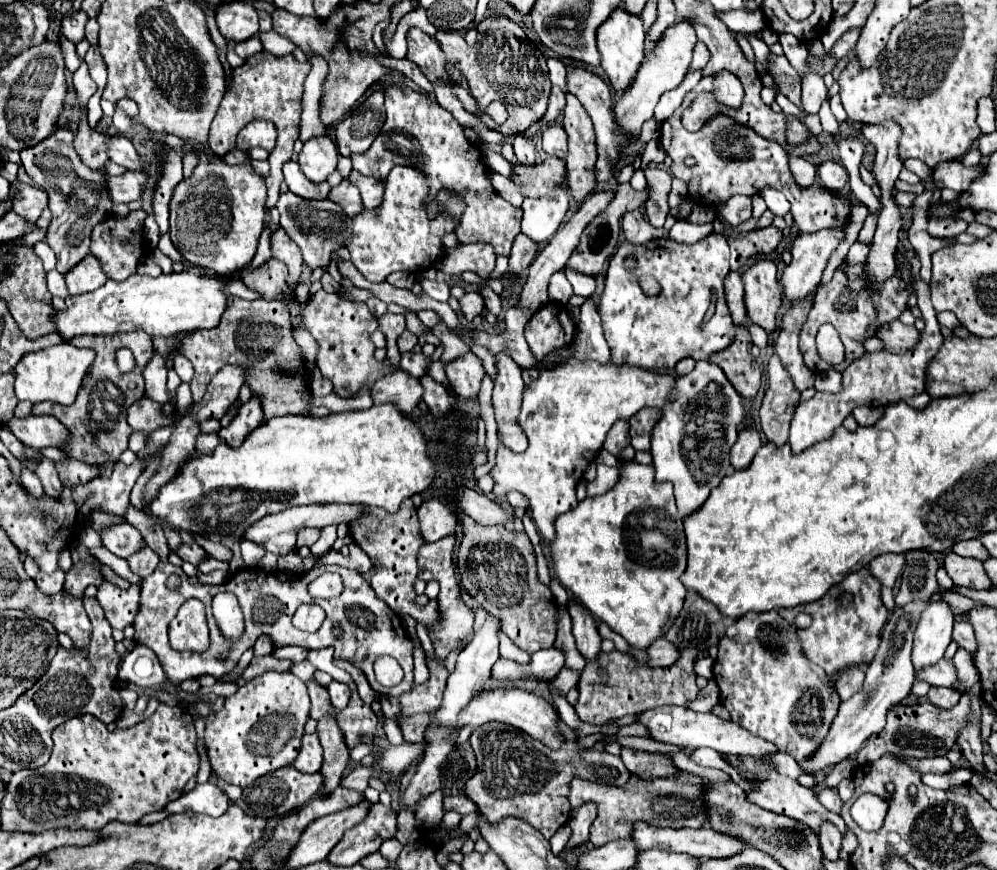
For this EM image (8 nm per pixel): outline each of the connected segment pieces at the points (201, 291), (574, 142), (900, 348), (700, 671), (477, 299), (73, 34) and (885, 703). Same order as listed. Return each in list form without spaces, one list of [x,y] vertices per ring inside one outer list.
[[[188,267],[172,275],[130,275],[126,281],[106,281],[100,289],[66,297],[66,309],[54,313],[56,333],[64,341],[78,335],[114,335],[124,331],[144,331],[150,337],[172,337],[194,329],[212,329],[220,323],[226,309],[226,295],[220,291],[220,279],[204,279],[200,267]]]
[[[566,95],[564,129],[568,133],[570,149],[566,157],[570,195],[582,203],[584,197],[596,189],[594,163],[596,163],[596,137],[590,115],[574,95]]]
[[[898,319],[882,325],[876,331],[876,337],[880,337],[886,343],[886,349],[890,353],[906,353],[908,349],[914,349],[920,333],[914,325],[904,325]]]
[[[710,657],[698,659],[694,664],[694,672],[698,676],[706,677],[706,679],[714,678],[714,660]]]
[[[468,291],[462,299],[460,299],[460,307],[462,307],[462,315],[466,321],[472,321],[476,315],[482,313],[484,309],[484,297],[478,291]]]
[[[82,9],[76,11],[76,13],[66,15],[66,17],[62,19],[62,33],[64,33],[70,41],[78,43],[80,39],[84,39],[84,25],[86,25],[86,21],[88,21],[88,15],[86,15]]]
[[[938,591],[934,597],[930,597],[930,601],[912,601],[908,605],[904,605],[902,609],[892,611],[888,625],[882,631],[880,649],[878,649],[874,661],[866,669],[866,681],[864,681],[862,691],[856,693],[854,697],[850,697],[848,701],[842,701],[828,737],[824,739],[824,743],[820,745],[820,749],[816,751],[816,755],[810,761],[800,763],[802,769],[816,773],[828,765],[840,763],[846,757],[854,757],[860,751],[860,747],[868,741],[870,735],[884,729],[886,713],[910,693],[912,683],[914,683],[914,667],[910,661],[910,651],[912,651],[912,635],[920,621],[922,609],[926,609],[926,605],[930,605],[934,601],[942,601],[942,599],[944,599],[944,591]]]

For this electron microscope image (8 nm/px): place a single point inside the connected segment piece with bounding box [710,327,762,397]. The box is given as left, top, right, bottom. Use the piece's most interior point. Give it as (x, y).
(737, 362)

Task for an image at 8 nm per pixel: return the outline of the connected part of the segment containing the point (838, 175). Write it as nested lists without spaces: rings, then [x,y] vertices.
[[[824,161],[818,169],[818,177],[822,177],[822,185],[832,191],[842,191],[848,185],[846,169],[834,161]]]

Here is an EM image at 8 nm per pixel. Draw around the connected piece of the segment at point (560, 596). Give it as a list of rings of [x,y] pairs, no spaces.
[[[551,579],[549,588],[551,589],[557,603],[565,607],[568,600],[567,590],[555,579]]]

